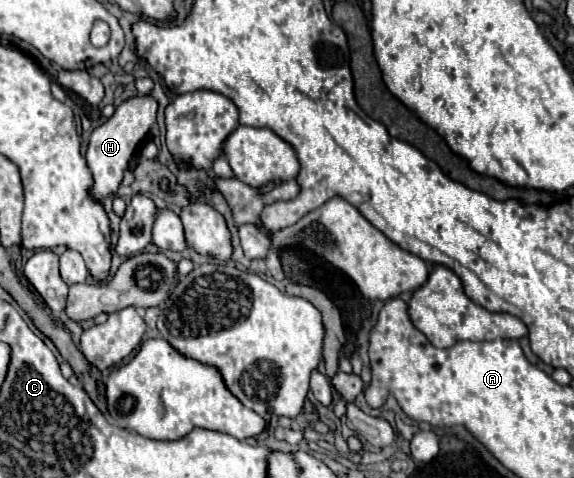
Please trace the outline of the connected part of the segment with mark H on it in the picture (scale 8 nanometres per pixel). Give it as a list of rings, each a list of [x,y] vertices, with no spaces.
[[[150,94],[132,96],[116,108],[116,112],[110,120],[106,120],[102,126],[98,126],[92,132],[90,142],[88,142],[88,150],[86,150],[86,164],[94,176],[94,186],[92,186],[90,194],[96,200],[104,200],[106,196],[110,196],[118,190],[136,146],[150,132],[150,128],[156,122],[156,112],[158,112],[158,104]]]

